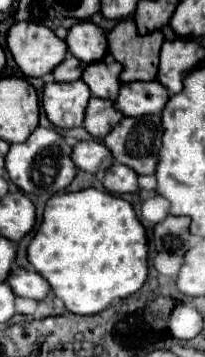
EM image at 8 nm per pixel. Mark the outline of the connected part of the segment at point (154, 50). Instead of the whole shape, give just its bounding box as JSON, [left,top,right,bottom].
[107,19,163,83]

